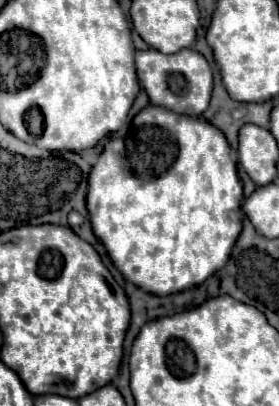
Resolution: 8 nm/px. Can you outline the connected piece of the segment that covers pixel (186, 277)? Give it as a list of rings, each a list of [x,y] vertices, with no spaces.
[[[147,105],[145,109],[141,109],[135,117],[133,117],[133,131],[135,131],[135,137],[137,141],[127,141],[129,143],[129,161],[125,154],[125,144],[123,139],[110,139],[105,145],[105,148],[97,163],[93,165],[93,169],[88,178],[88,189],[86,196],[86,207],[91,217],[91,225],[93,225],[93,231],[95,235],[103,241],[111,261],[115,263],[115,267],[123,273],[123,277],[131,283],[135,283],[137,287],[141,287],[143,291],[147,293],[153,293],[153,295],[171,295],[171,293],[179,293],[179,291],[185,291],[185,289],[191,289],[195,285],[201,285],[207,277],[211,277],[217,269],[221,269],[229,255],[231,255],[231,249],[241,233],[241,221],[229,221],[229,215],[233,211],[239,211],[241,209],[241,199],[243,199],[243,183],[239,179],[237,171],[237,163],[235,159],[231,157],[231,147],[225,139],[225,135],[209,123],[203,116],[193,117],[189,115],[180,115],[169,111],[169,109],[163,109],[163,107],[157,107],[157,105]]]

